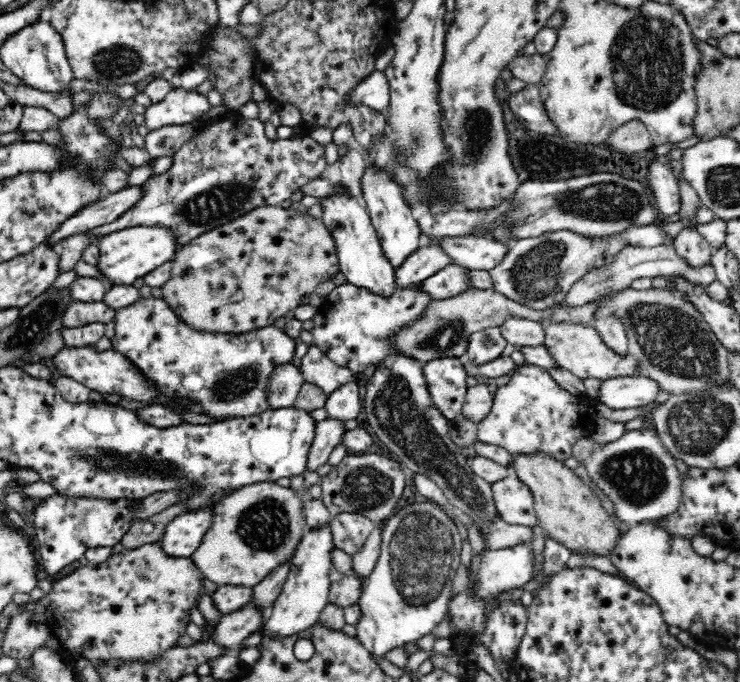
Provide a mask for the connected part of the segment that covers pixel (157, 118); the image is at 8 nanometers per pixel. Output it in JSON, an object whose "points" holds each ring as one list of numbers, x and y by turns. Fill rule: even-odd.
{"points":[[173,88,162,102,140,110,144,116,139,121,150,131,161,126,197,124,211,108,206,95,198,93,196,89]]}

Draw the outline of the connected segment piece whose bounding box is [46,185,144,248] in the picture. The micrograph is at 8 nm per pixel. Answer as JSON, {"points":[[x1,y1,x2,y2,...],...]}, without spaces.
{"points":[[138,185,126,187,100,197,99,200,85,206,80,212,76,212,76,215,72,216,72,218,68,218,68,220,60,224,60,228,54,234,50,234,46,244,51,248,57,248,60,244,60,239,87,232,92,228,98,228,100,225,104,226,104,224,118,220,122,213,130,210,144,196,144,191,142,190,144,190,144,185]]}

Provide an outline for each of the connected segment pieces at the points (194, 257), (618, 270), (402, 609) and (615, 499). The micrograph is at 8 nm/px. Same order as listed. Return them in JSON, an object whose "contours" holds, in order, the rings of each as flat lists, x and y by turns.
{"contours":[[[281,205,254,208,254,210,247,212,244,216,240,216,240,218,202,233,200,236,193,238,187,245,178,249,171,263,172,276,170,280,166,281,166,284,161,286,162,299,170,305,170,308,184,324,198,331,221,332,222,334,242,334,257,328,273,325,277,318,284,316,289,310,295,309,298,305,302,305,302,301,300,301,302,296,313,292,320,282,332,280,333,276,340,271,338,255,336,255,336,243,334,243,330,231,324,226,323,219,314,218,305,212,284,208]],[[656,246,653,248,644,247,625,247,612,262,608,262,593,271,588,271,578,282,574,283,572,288,566,294,566,298,556,305,564,307,582,306,590,301,596,301,598,298,606,296,608,293,621,291,631,286,631,282,641,278,654,278,654,276,681,276,687,278,694,284,706,286,717,279,714,267,711,263,692,267,684,257,680,257,675,252,673,246]],[[432,501,412,503,386,520,380,556,363,584,358,602,362,616,355,624,356,638,374,659,430,634,444,620,461,550,456,524]],[[650,429,625,431,618,440,596,447,584,464,590,482,614,504,616,518,629,527,667,518,678,509,683,476,658,435]]]}

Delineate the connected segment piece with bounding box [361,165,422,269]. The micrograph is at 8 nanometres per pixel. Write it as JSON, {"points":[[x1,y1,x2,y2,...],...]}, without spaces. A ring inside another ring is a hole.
{"points":[[369,165,362,176,361,202,367,208,387,260,390,261,394,269,398,268,408,256,417,252,422,244,419,224,412,215,411,207,403,197,401,186,394,182,393,176,389,172]]}

